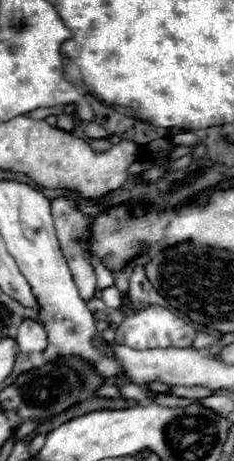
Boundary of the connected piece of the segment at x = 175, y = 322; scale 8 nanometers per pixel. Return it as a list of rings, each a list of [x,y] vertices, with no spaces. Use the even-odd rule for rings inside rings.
[[[124,302],[122,310],[126,310],[126,320],[118,326],[116,330],[116,344],[126,344],[130,348],[136,350],[148,350],[148,348],[168,348],[168,346],[176,346],[176,348],[186,348],[192,344],[192,340],[196,338],[197,329],[193,324],[184,320],[184,317],[162,306],[148,306],[140,312],[132,312],[128,310],[128,304]]]

